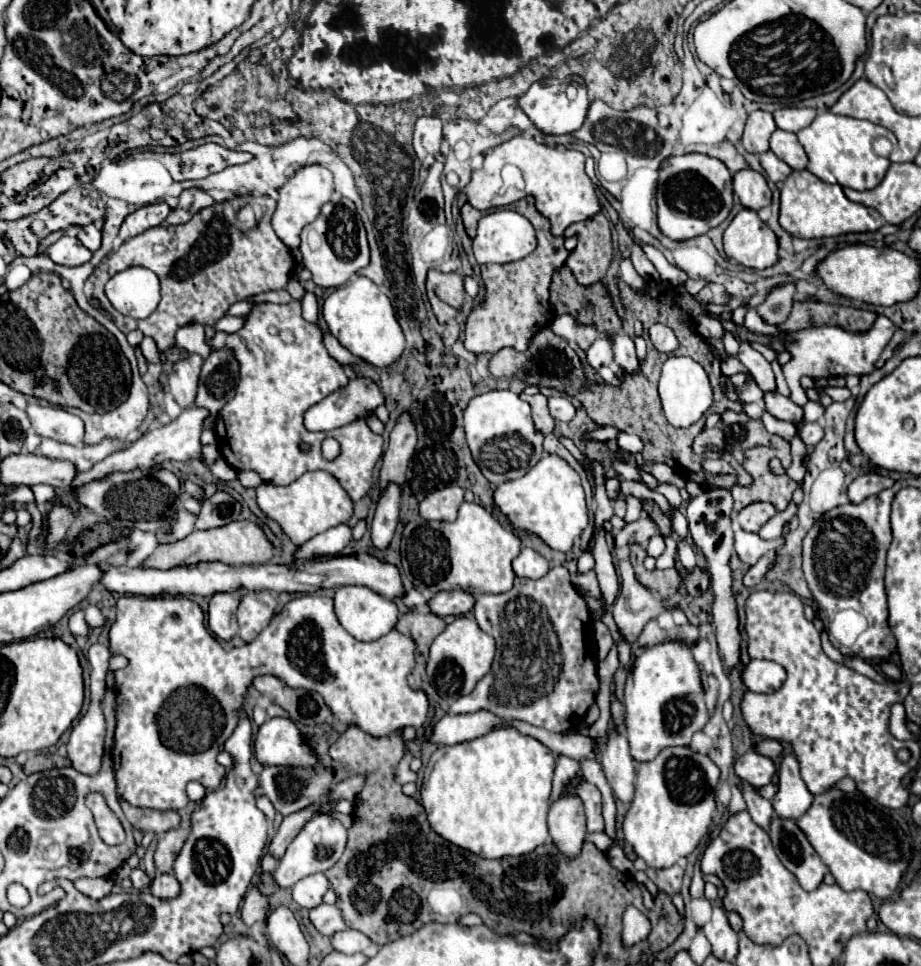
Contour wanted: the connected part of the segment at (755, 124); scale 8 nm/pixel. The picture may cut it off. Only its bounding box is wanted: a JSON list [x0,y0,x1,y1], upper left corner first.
[742,111,776,153]

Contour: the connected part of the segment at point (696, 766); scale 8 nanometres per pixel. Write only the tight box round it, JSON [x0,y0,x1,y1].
[622,747,718,867]

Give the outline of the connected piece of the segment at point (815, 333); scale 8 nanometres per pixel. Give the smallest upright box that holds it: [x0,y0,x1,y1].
[784,315,896,403]

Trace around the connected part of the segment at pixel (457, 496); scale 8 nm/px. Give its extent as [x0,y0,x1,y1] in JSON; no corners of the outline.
[420,487,464,521]

